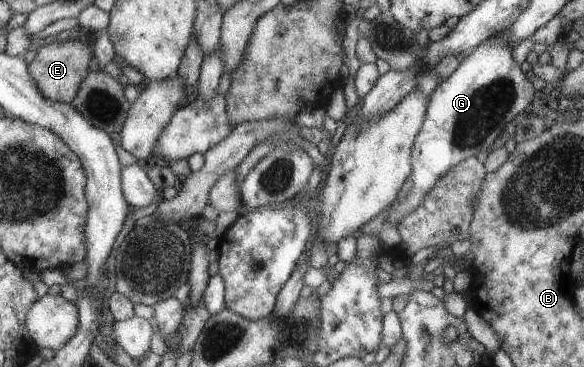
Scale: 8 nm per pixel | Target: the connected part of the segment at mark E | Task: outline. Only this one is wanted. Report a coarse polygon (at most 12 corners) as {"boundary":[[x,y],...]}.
{"boundary":[[70,33],[39,44],[27,72],[49,102],[70,103],[93,68]]}

